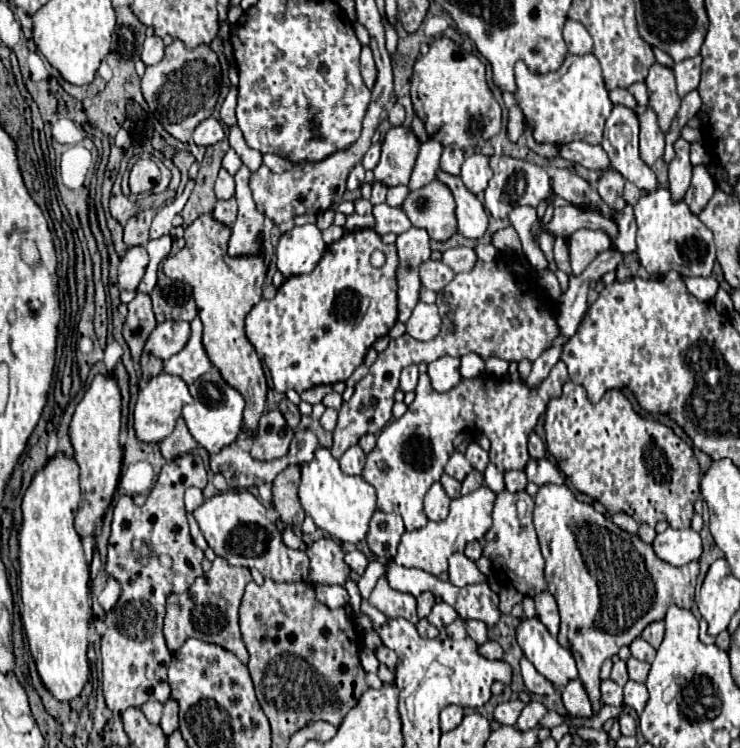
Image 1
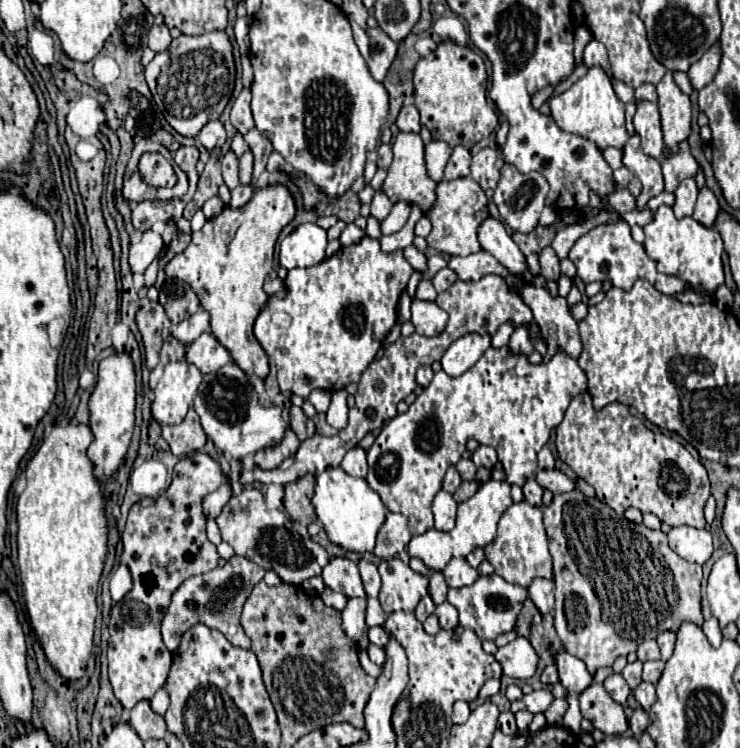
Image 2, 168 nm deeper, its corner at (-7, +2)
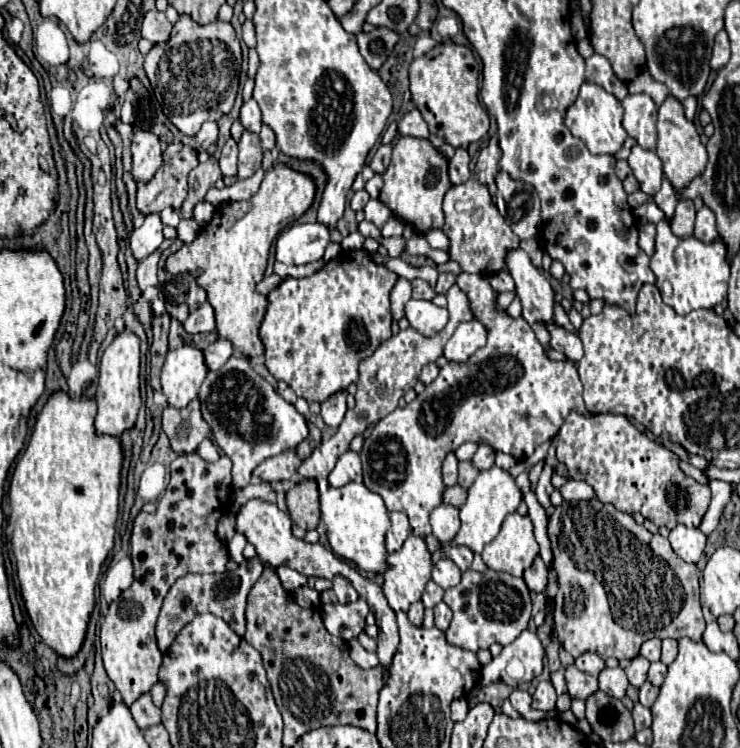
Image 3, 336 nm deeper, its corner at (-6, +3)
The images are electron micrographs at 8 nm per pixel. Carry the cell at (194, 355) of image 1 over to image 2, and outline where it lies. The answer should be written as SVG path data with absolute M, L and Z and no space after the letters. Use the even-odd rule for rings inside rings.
M205 331L199 339L187 345L187 361L197 365L201 373L213 373L231 361L229 351L215 339L213 333Z

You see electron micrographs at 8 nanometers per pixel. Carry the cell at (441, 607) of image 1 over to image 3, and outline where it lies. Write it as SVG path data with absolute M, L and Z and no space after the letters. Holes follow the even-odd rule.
M446 602L436 604L436 608L434 608L434 618L436 618L436 628L448 630L448 626L450 626L450 622L452 622L452 610L448 608Z

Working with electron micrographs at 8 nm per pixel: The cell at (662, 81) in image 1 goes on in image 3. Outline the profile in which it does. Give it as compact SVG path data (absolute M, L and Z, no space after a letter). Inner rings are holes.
M666 96L664 104L658 108L658 158L664 164L666 178L674 184L674 188L684 188L694 176L700 176L704 172L704 166L708 162L708 154L704 144L700 142L700 136L696 132L696 126L684 116L684 106L674 96Z

